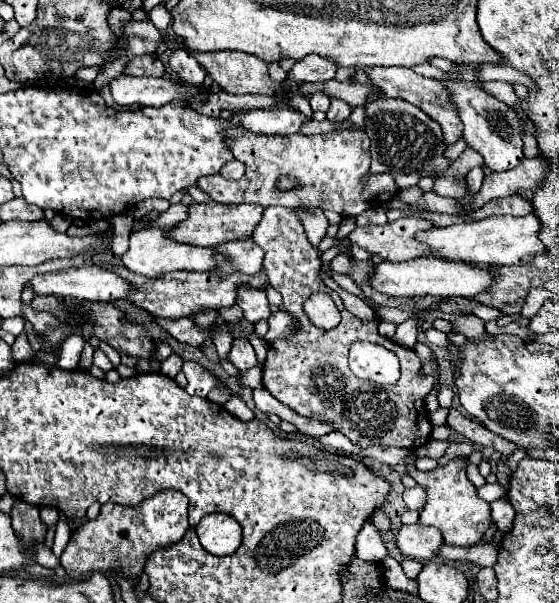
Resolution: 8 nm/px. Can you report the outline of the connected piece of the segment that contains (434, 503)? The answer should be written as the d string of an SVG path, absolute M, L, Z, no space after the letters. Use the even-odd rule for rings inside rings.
M460 459L450 461L444 467L436 467L434 471L410 473L418 485L428 487L426 489L426 505L420 511L420 523L438 527L444 535L446 545L476 545L482 535L486 533L492 517L490 517L490 505L476 495L476 487L466 477L466 465ZM442 495L442 497L440 497ZM428 513L428 515L426 515Z

